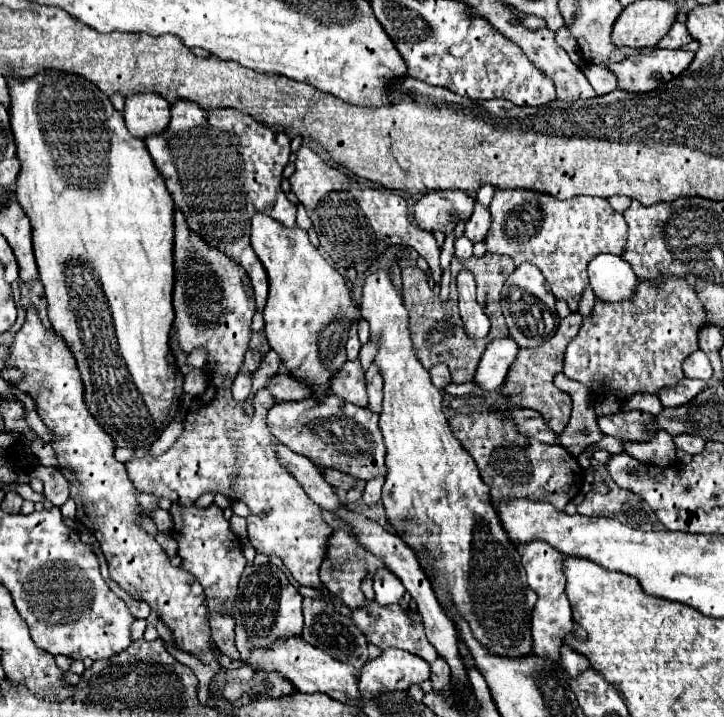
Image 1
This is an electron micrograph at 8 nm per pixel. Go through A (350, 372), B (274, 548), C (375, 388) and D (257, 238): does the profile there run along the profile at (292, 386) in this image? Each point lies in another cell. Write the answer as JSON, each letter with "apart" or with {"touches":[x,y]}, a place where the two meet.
{"A":"apart","B":{"touches":[270,393]},"C":"apart","D":{"touches":[301,382]}}

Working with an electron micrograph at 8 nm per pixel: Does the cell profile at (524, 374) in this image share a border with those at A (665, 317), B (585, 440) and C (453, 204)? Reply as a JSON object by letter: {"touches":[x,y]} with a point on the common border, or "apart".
{"A":{"touches":[568,344]},"B":{"touches":[568,395]},"C":"apart"}

